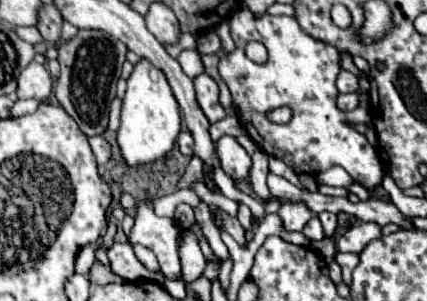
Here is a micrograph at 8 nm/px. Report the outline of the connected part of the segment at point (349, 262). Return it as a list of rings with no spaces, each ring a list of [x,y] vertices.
[[[337,252],[335,260],[343,270],[343,282],[351,284],[351,272],[359,264],[359,254],[355,254],[355,252],[347,252],[347,254],[345,252]]]

